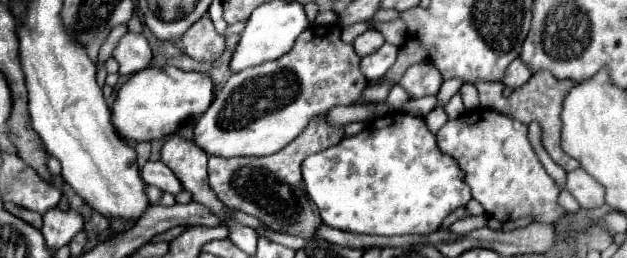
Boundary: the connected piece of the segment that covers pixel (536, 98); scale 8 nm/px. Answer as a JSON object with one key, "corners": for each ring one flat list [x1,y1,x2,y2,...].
{"corners":[[538,70,532,74,532,78,516,88,512,92,510,98,502,96,502,84,500,82,490,82,490,84,478,84,478,94,480,94,480,104,482,108,490,108,502,114,508,114,510,118,516,118,524,124,530,124,532,120,538,120,542,126,542,144,546,148,546,152,550,154,550,158,562,166,566,172,580,168,580,162,574,160,572,156,568,156,562,146,560,146,560,134,562,134,562,120,560,120,560,112,562,112,562,102,568,96,568,92,572,90,572,86,576,86,574,80,556,80,548,70]]}

